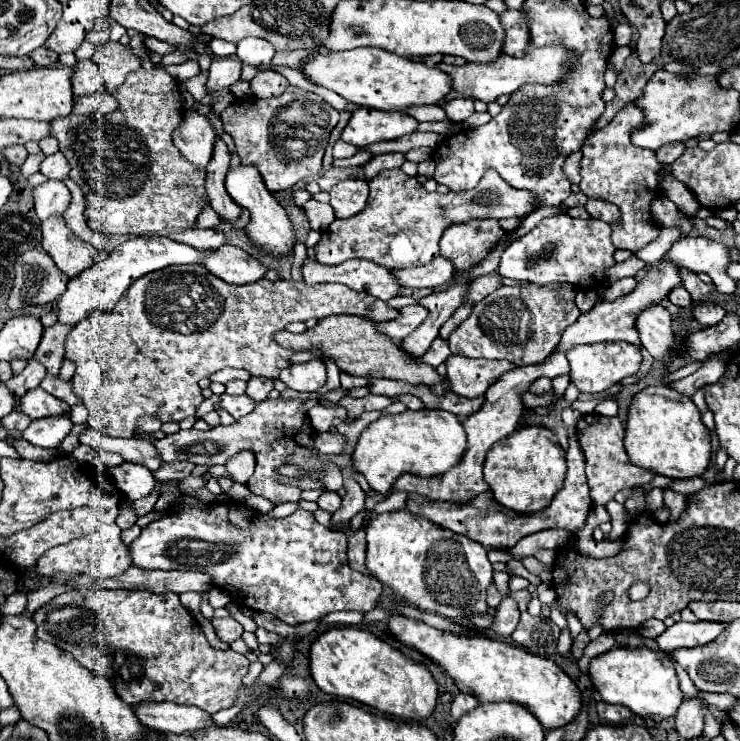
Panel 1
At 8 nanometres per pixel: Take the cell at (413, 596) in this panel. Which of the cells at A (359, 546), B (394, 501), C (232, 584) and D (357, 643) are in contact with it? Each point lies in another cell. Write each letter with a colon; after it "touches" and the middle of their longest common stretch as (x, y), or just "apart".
A: touches (365, 550)
B: touches (388, 511)
C: touches (376, 578)
D: apart

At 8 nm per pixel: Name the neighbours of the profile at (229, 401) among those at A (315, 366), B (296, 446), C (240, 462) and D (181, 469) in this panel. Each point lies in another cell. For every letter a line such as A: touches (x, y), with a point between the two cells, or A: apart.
A: apart
B: touches (248, 413)
C: apart
D: apart

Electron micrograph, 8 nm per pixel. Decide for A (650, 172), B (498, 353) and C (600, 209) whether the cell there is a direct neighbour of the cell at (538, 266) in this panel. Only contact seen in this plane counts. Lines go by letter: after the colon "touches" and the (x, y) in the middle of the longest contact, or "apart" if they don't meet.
A: touches (611, 237)
B: touches (544, 284)
C: touches (602, 220)

